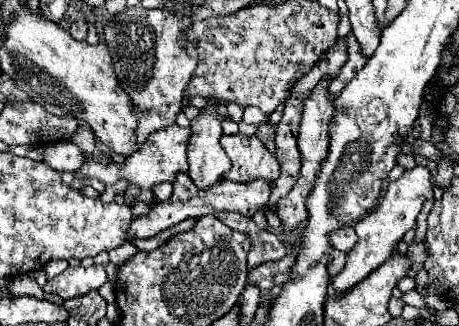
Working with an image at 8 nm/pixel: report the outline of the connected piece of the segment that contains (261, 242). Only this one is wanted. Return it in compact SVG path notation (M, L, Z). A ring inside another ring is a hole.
M214 212L214 216L224 220L228 226L232 226L234 230L240 230L242 234L250 238L252 248L248 252L248 268L256 268L264 262L280 260L282 256L286 256L286 248L278 240L278 236L272 234L270 230L258 228L252 218L242 216L240 212L238 214L236 212Z

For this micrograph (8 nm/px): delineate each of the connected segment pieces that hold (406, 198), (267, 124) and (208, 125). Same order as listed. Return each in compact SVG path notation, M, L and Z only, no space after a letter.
M412 168L406 170L396 182L388 184L388 190L384 194L384 198L380 200L380 204L376 206L374 212L368 212L366 218L362 218L354 230L358 234L358 242L356 246L348 252L348 260L344 270L332 278L332 286L334 292L344 292L348 288L352 288L352 284L358 284L360 280L364 280L372 270L376 270L380 264L384 264L390 256L390 252L394 250L394 246L398 244L398 240L402 240L402 236L412 230L416 226L416 216L422 210L422 204L432 198L432 174L428 168Z
M264 120L258 124L256 136L264 142L264 146L274 154L274 124L270 120Z
M206 100L208 106L192 120L192 134L188 140L188 176L198 188L206 190L220 182L222 174L230 170L230 158L220 146L222 126L216 112L220 100Z

